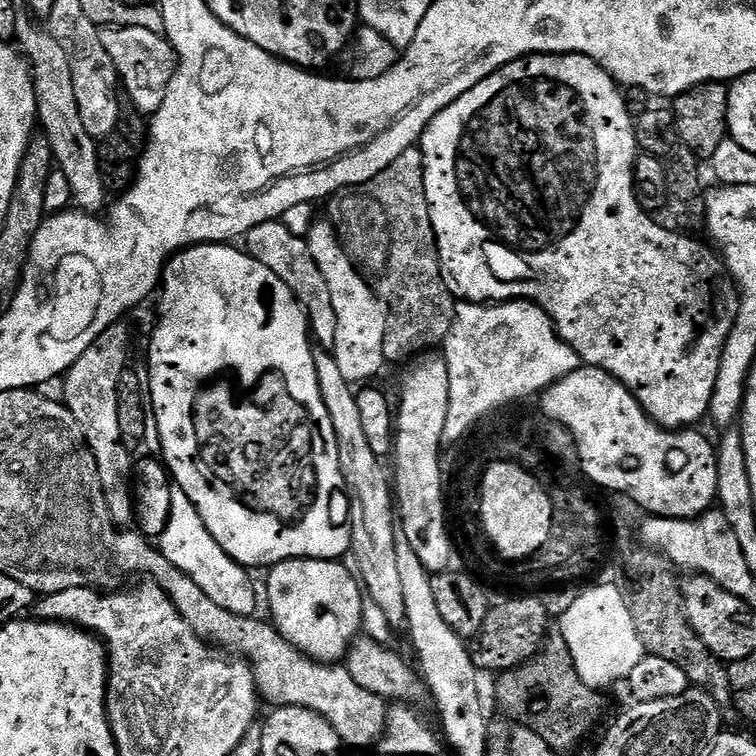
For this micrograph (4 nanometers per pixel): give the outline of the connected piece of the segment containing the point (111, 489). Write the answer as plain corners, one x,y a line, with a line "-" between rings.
113,326
106,329
90,345
86,354
82,354
82,358
78,358
63,377
63,403
67,404
70,414
74,414
78,426
82,426
82,434
98,462
98,474
102,478
112,521
121,526
131,525
134,520
134,457
132,458
133,453
125,446
122,430
118,426
118,382
128,367
128,332
124,326

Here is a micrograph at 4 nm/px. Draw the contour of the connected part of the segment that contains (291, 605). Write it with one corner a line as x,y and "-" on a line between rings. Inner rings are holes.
284,560
271,565
268,575
268,608
277,628
299,652
322,664
335,664
348,655
352,643
361,635
364,626
365,593
357,577
344,569
343,563
334,560

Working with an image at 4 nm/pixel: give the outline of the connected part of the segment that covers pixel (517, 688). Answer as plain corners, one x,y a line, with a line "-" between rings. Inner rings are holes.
559,634
549,635
533,660
499,673
495,680
496,700
501,710
509,712
517,725
538,733
556,754
574,751
604,716
604,700
600,697
603,695
578,678
570,646
566,646
566,638

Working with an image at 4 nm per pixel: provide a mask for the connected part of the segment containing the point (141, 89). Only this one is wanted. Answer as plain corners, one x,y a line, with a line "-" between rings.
100,28
100,37
114,62
123,91
124,88
128,91
138,111
155,114
166,98
170,78
176,73
176,53
172,45
159,32
137,28

